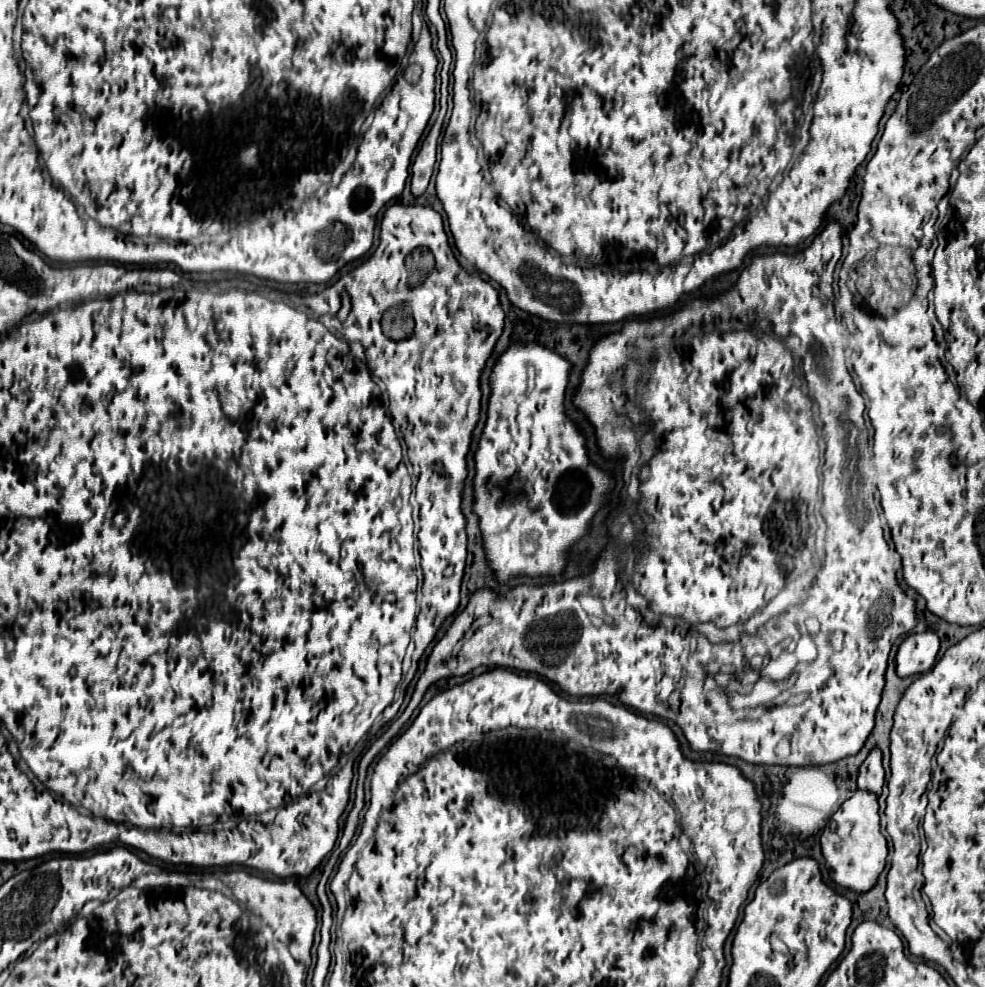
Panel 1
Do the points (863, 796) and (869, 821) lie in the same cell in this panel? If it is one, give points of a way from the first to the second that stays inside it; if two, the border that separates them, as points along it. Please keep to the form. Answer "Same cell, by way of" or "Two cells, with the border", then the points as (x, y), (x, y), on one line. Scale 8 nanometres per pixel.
Same cell, by way of (866, 809)

